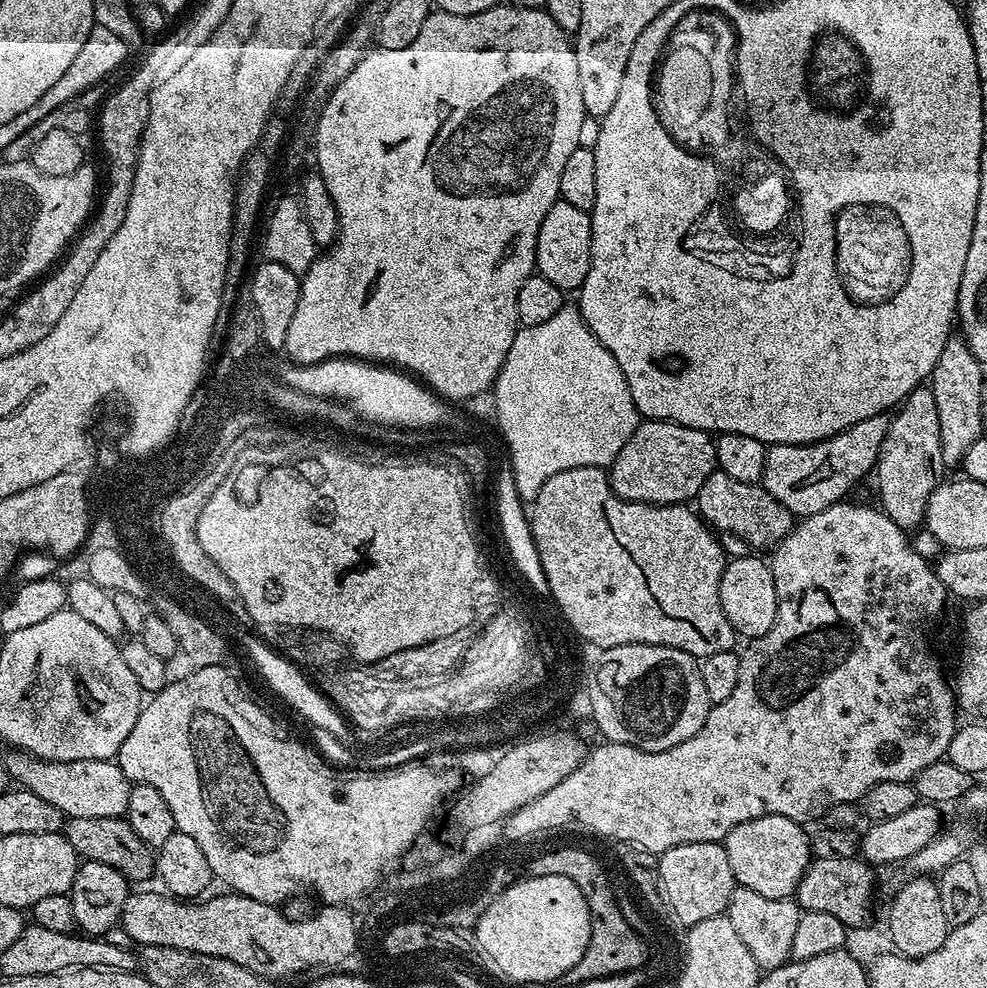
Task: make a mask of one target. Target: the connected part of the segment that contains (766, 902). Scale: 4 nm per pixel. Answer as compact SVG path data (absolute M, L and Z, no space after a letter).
M737 886L732 891L726 915L742 944L754 956L758 968L771 970L789 963L790 945L794 942L794 929L798 926L801 911L795 899L762 898L762 894L754 894L754 890Z

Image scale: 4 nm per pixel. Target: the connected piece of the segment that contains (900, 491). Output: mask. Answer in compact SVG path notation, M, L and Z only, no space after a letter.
M931 387L916 388L904 399L903 404L895 409L894 415L888 421L886 438L882 438L882 446L874 469L876 492L880 495L878 504L899 528L916 530L924 524L924 511L928 505L930 494L934 494L934 490L942 483L943 476L940 475L946 471L946 465L942 458L940 431L938 430L938 405L934 402Z

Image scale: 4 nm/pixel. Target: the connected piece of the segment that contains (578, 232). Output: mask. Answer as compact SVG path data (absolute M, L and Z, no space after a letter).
M558 199L550 210L546 210L546 218L542 218L542 226L538 230L538 246L536 247L536 272L546 282L554 282L565 293L571 293L582 286L586 274L590 270L590 250L592 249L592 218L578 206L570 206L570 202Z

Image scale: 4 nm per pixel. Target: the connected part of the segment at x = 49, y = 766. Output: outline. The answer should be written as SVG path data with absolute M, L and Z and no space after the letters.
M8 750L2 756L9 777L19 787L38 794L38 798L58 806L65 817L71 818L114 818L123 817L130 802L130 790L133 781L126 778L115 759L111 760L75 760L58 762L57 760L39 760L28 752Z

